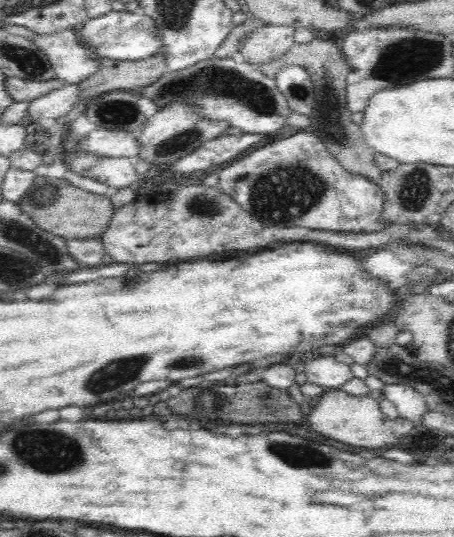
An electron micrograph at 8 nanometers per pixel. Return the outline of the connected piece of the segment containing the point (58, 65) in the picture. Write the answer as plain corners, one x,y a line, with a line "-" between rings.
76,29
56,34
42,34
34,39
47,54
55,75
67,84
78,84
95,75
101,67
99,59
89,58
88,49
78,44

